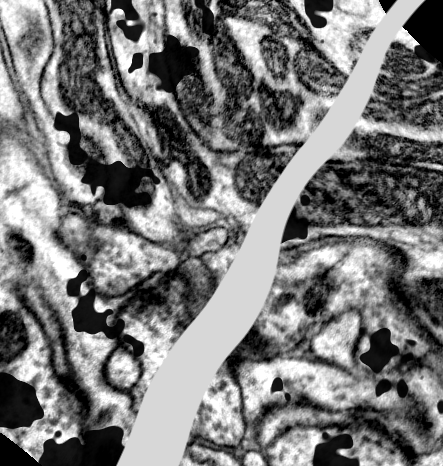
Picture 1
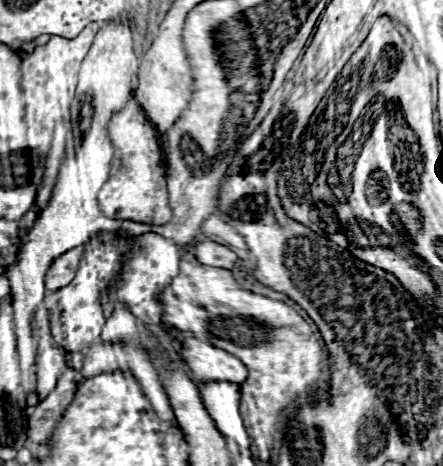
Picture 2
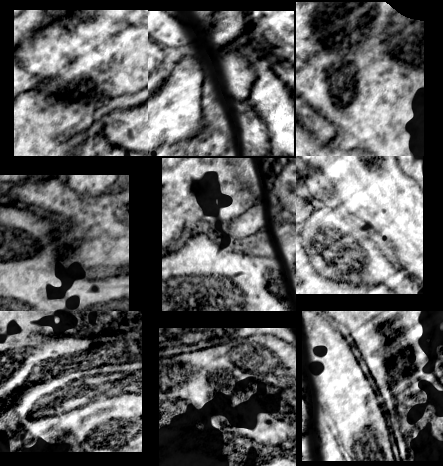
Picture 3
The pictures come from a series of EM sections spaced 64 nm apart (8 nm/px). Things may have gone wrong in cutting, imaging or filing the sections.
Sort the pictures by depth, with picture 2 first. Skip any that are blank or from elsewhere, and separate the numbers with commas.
2, 1, 3

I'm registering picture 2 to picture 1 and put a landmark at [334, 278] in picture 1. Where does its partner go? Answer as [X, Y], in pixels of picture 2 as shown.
[254, 337]

